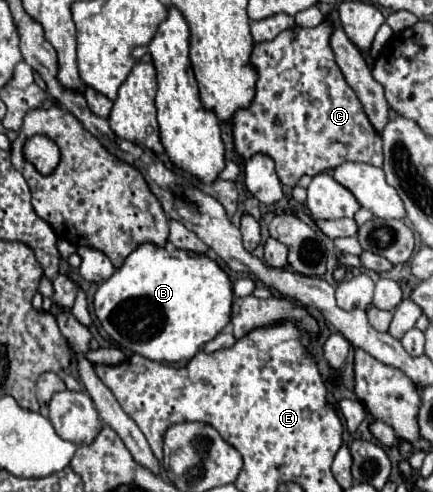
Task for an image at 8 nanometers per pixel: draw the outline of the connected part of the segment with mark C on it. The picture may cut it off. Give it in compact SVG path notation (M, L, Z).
M324 19L318 27L290 27L274 41L256 43L250 65L258 73L256 95L246 109L232 117L234 149L242 159L264 153L276 163L280 181L294 187L302 175L332 171L346 161L382 167L382 139L370 125L356 93L344 81L330 47L334 25Z

